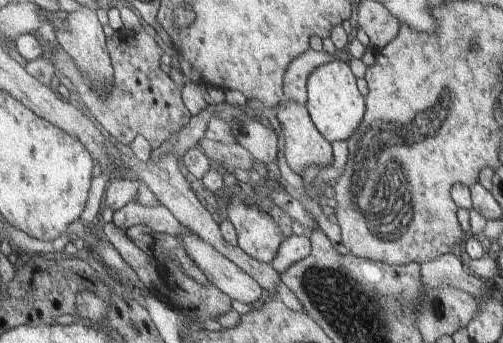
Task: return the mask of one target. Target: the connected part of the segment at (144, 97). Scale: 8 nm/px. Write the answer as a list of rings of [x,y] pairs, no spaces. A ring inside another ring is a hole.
[[[147,30],[141,32],[117,31],[113,38],[109,39],[109,48],[112,51],[113,64],[116,67],[117,86],[109,100],[101,100],[95,92],[89,88],[89,78],[77,64],[77,60],[61,46],[57,52],[53,52],[53,44],[47,42],[39,32],[34,36],[40,41],[47,54],[53,56],[57,73],[62,73],[79,88],[81,100],[89,108],[116,142],[124,145],[132,145],[141,135],[151,141],[154,147],[163,146],[171,136],[181,132],[193,118],[189,112],[183,94],[177,88],[177,82],[163,70],[163,46],[157,42],[155,36],[151,36]]]

